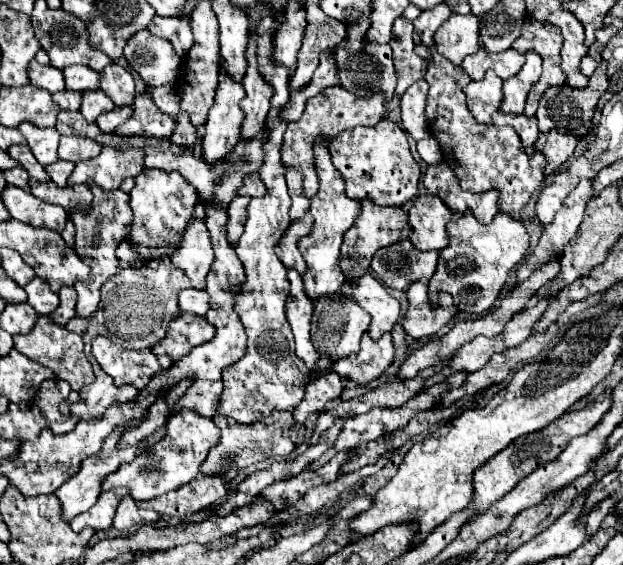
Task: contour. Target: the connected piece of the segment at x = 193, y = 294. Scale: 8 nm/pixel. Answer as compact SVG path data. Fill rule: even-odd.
M194 289L180 291L180 295L178 295L178 307L182 311L192 311L192 313L204 317L204 313L208 311L208 293L194 291Z

